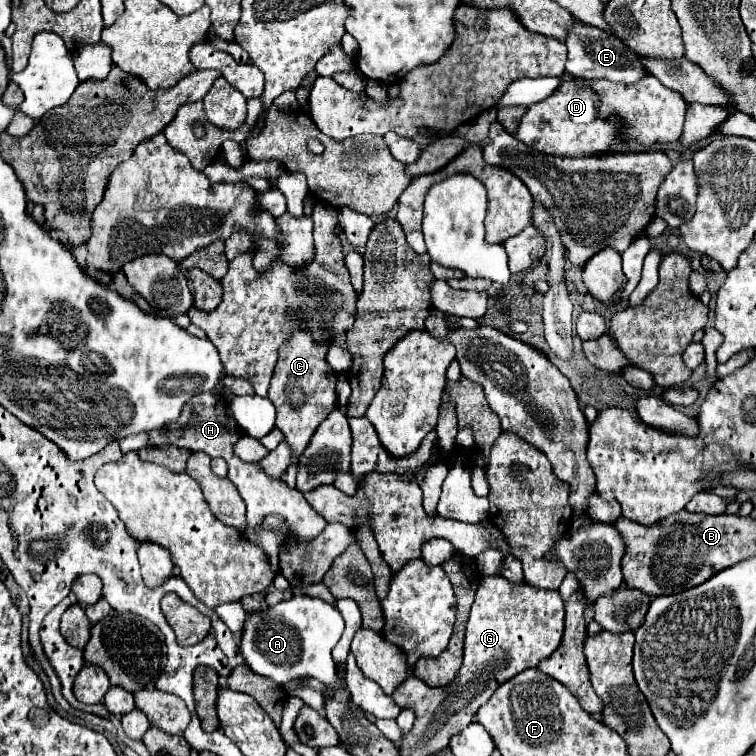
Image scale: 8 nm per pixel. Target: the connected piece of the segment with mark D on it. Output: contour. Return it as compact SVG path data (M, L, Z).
M565 81L551 97L527 107L527 113L523 115L513 137L533 151L555 157L601 155L607 147L619 145L621 139L615 133L617 123L613 119L601 119L597 107L599 97L587 85L583 85L581 81Z

